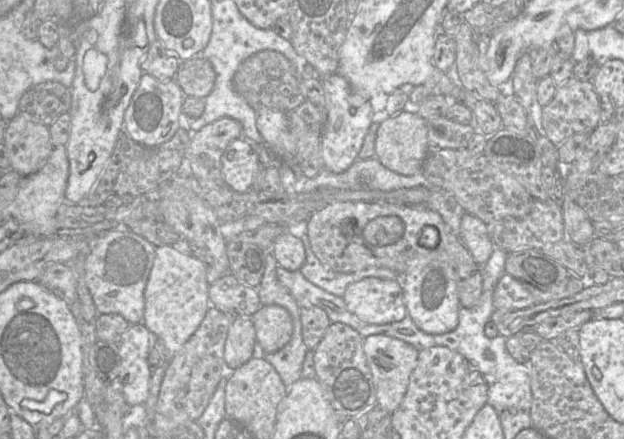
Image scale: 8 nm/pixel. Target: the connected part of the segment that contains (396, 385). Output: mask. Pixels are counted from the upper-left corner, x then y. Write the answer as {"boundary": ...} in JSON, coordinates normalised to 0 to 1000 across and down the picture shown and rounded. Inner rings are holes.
{"boundary":[[[617,763],[585,768],[582,795],[599,866],[604,920],[628,941],[652,893],[657,856],[668,834],[671,797],[652,779]]]}

